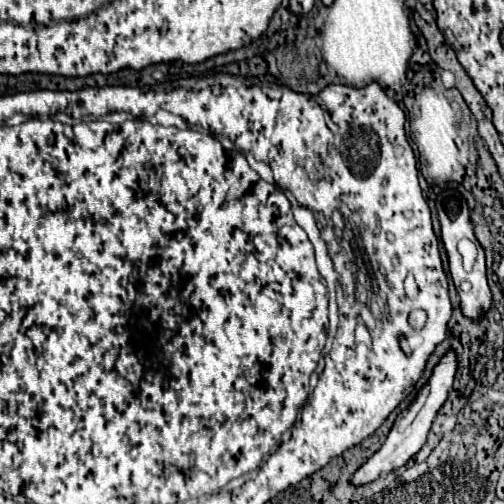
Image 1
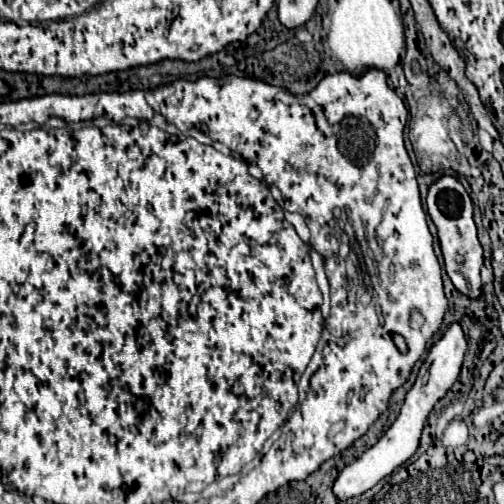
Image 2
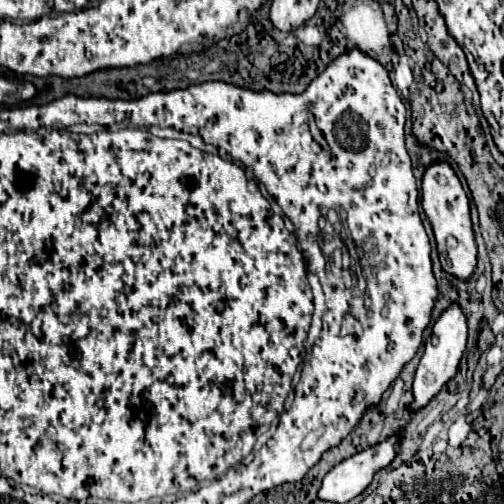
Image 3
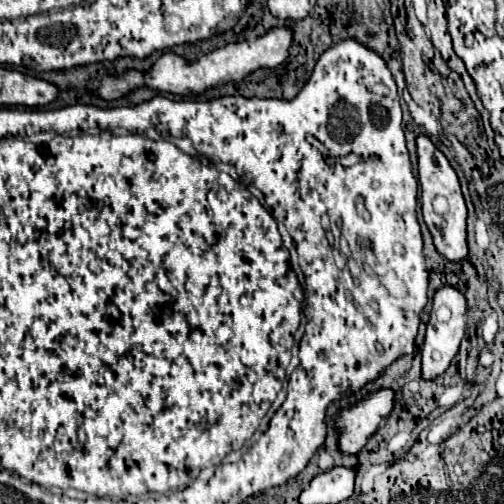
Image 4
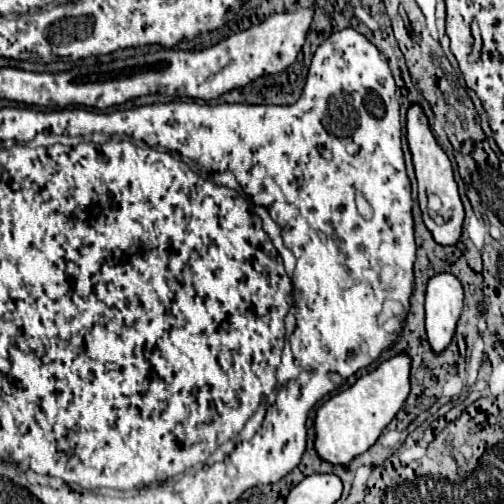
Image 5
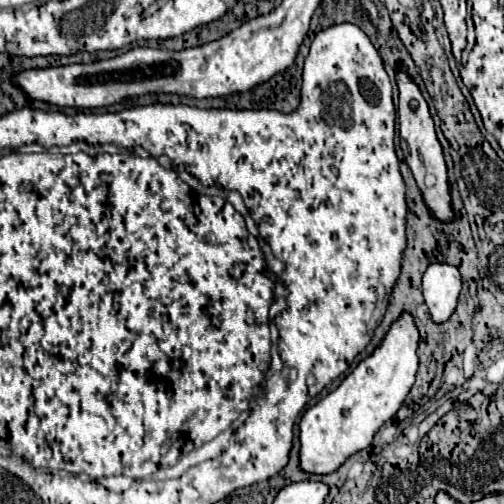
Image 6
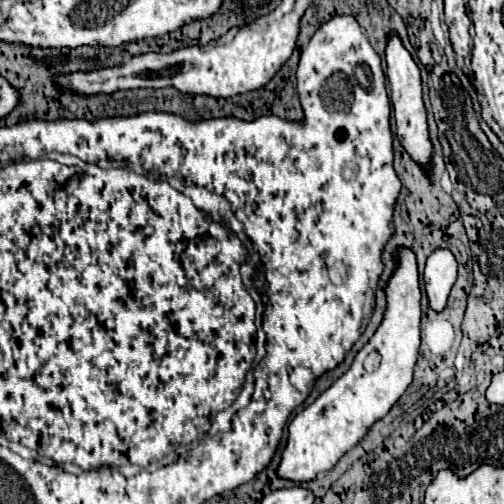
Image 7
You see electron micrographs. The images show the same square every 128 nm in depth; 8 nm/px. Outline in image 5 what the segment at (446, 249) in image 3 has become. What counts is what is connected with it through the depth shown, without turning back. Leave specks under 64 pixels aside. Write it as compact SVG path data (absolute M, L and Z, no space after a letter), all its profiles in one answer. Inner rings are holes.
M410 104L406 112L406 140L412 154L412 164L416 170L418 180L418 204L422 210L422 220L426 228L432 232L434 240L444 246L452 246L458 242L462 232L462 220L464 220L464 208L458 196L458 186L454 182L452 164L446 156L446 152L436 142L426 112L420 104Z

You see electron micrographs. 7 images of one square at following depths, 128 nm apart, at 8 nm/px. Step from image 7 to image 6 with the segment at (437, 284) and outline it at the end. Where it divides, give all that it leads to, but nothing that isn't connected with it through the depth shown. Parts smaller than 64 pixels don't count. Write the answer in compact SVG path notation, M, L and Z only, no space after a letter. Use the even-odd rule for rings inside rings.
M434 262L426 268L422 278L422 292L434 322L446 322L450 318L456 308L460 286L462 282L456 266Z

